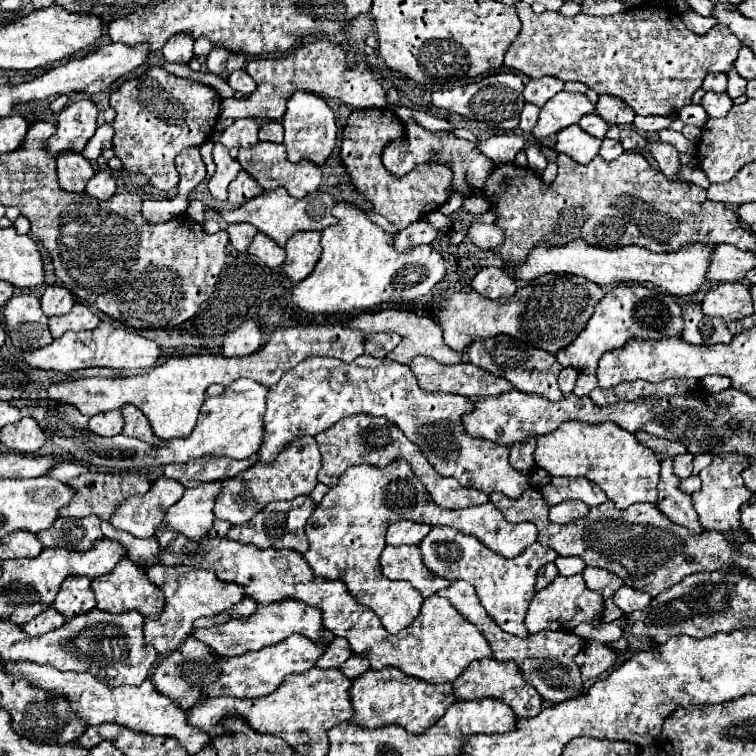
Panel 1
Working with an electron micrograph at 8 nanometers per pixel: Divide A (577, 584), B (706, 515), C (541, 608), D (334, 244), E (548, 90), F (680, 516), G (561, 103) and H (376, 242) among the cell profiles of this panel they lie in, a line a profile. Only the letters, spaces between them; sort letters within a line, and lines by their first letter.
A C
B
D H
E
F
G

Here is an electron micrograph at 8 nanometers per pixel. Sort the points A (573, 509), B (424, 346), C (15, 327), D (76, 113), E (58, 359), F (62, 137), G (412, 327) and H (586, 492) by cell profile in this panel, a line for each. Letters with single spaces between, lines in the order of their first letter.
A
B G
C
D F
E
H

